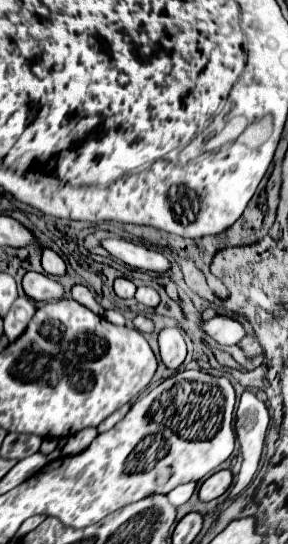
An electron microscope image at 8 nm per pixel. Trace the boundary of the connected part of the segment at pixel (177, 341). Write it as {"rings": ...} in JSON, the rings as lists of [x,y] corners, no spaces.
{"rings":[[[166,327],[158,333],[160,357],[166,367],[178,369],[186,357],[186,343],[178,327]]]}

